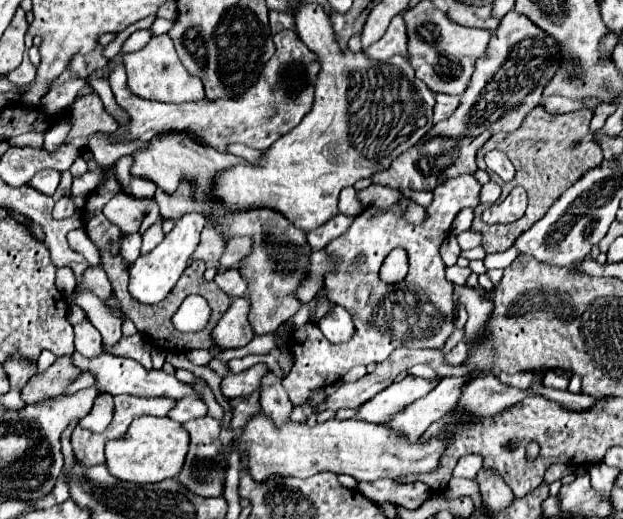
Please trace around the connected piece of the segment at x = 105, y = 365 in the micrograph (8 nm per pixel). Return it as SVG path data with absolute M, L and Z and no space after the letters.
M79 352L73 354L73 362L75 366L79 366L81 370L85 372L91 372L97 376L97 386L103 386L103 392L109 392L109 394L133 394L133 396L167 396L167 398L173 398L173 400L181 400L189 394L201 398L201 394L187 382L181 382L177 380L175 376L169 376L165 374L163 370L147 370L143 368L139 362L131 360L131 358L121 358L121 356L113 356L113 354L101 354L93 360L89 358L83 358Z

